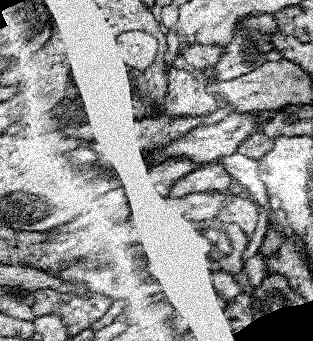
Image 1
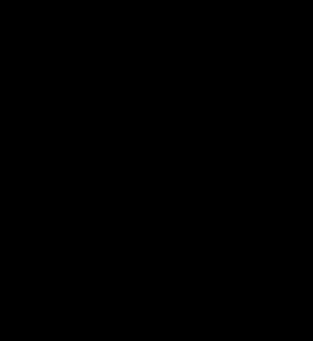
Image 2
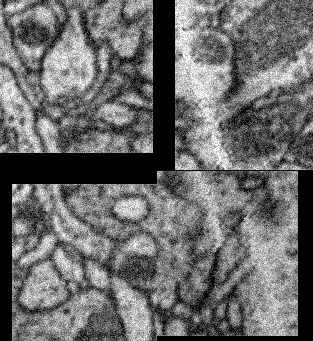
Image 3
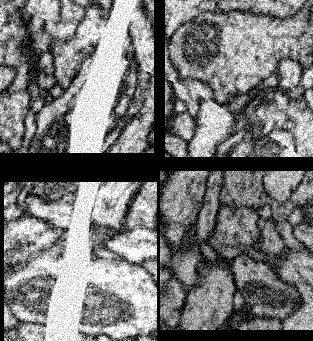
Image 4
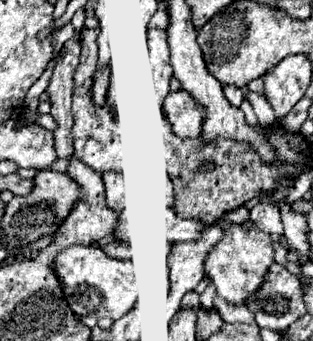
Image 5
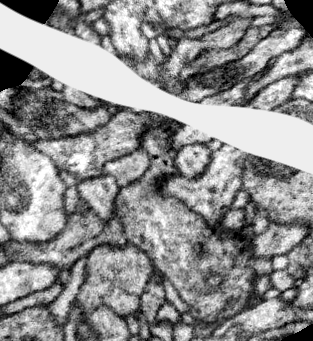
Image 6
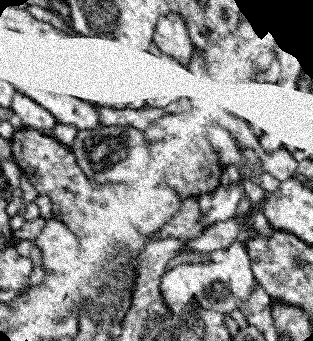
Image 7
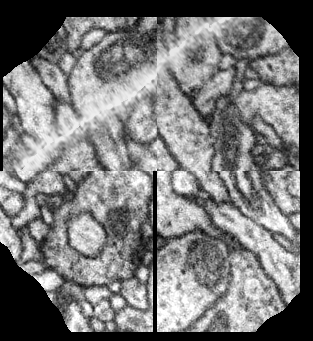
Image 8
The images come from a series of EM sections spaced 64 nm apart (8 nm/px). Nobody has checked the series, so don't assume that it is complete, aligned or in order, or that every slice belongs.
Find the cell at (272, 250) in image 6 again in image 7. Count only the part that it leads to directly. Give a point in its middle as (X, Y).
(173, 36)

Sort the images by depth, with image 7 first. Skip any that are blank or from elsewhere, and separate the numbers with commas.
7, 3, 5, 6, 8, 4, 1

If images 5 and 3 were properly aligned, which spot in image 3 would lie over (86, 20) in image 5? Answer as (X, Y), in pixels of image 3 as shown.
(205, 314)

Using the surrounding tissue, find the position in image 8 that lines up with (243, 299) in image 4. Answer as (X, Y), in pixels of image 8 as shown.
(23, 143)

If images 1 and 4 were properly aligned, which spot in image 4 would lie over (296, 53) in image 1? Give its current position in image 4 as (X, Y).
(232, 321)

